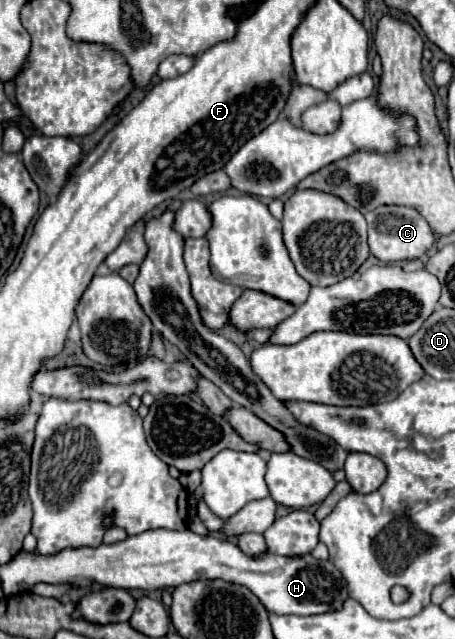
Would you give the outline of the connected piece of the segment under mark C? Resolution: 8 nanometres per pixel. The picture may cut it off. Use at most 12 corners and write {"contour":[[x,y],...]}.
{"contour":[[406,206],[366,214],[370,252],[416,260],[434,246],[426,218]]}

